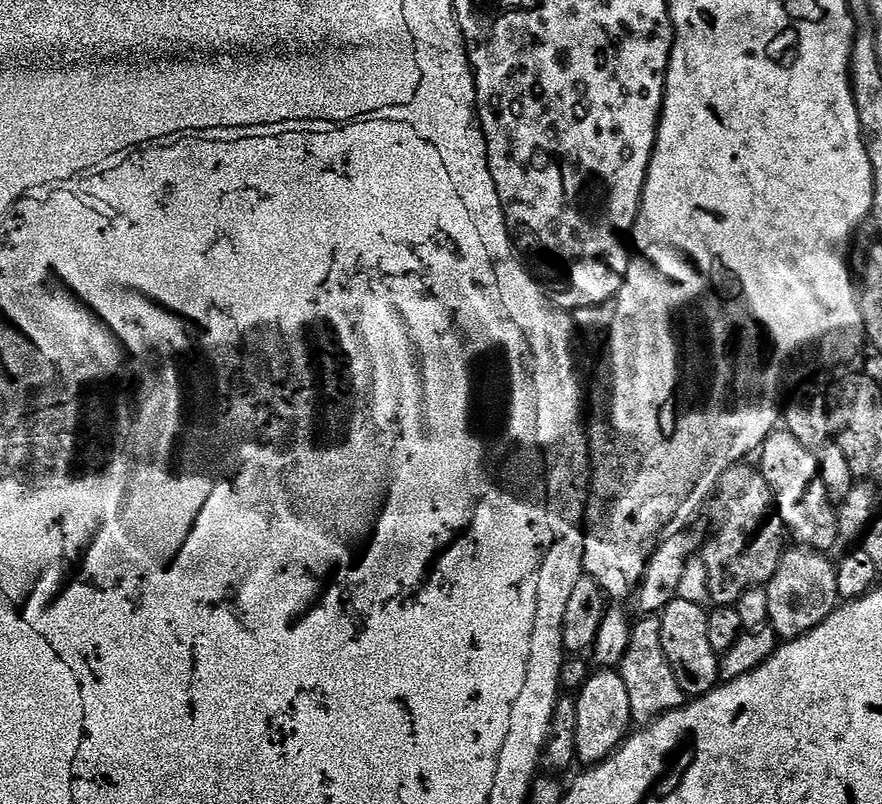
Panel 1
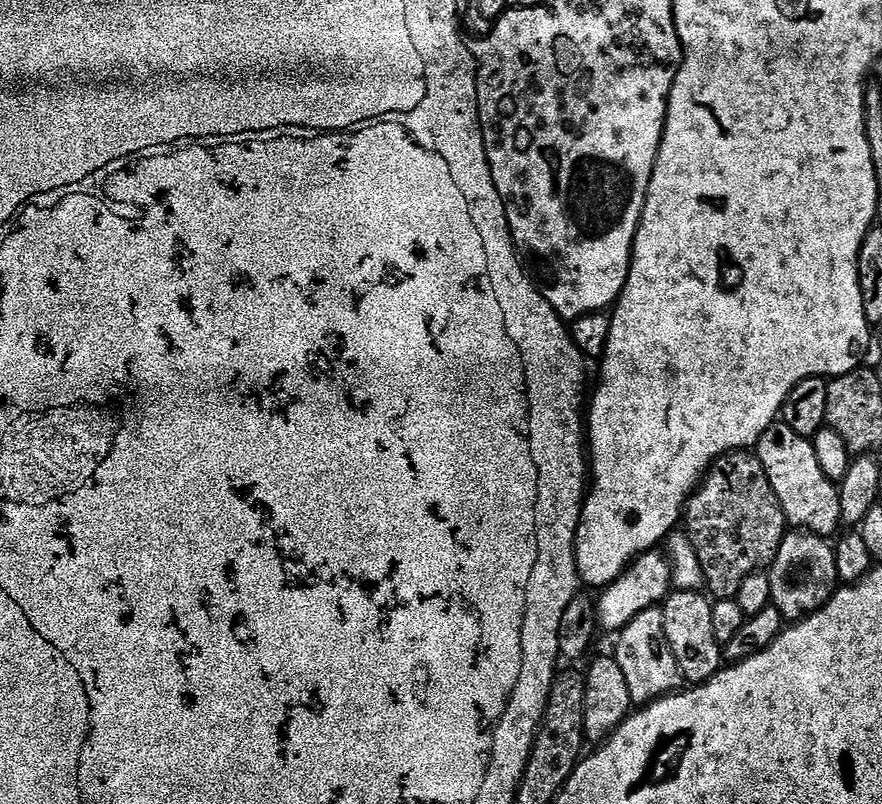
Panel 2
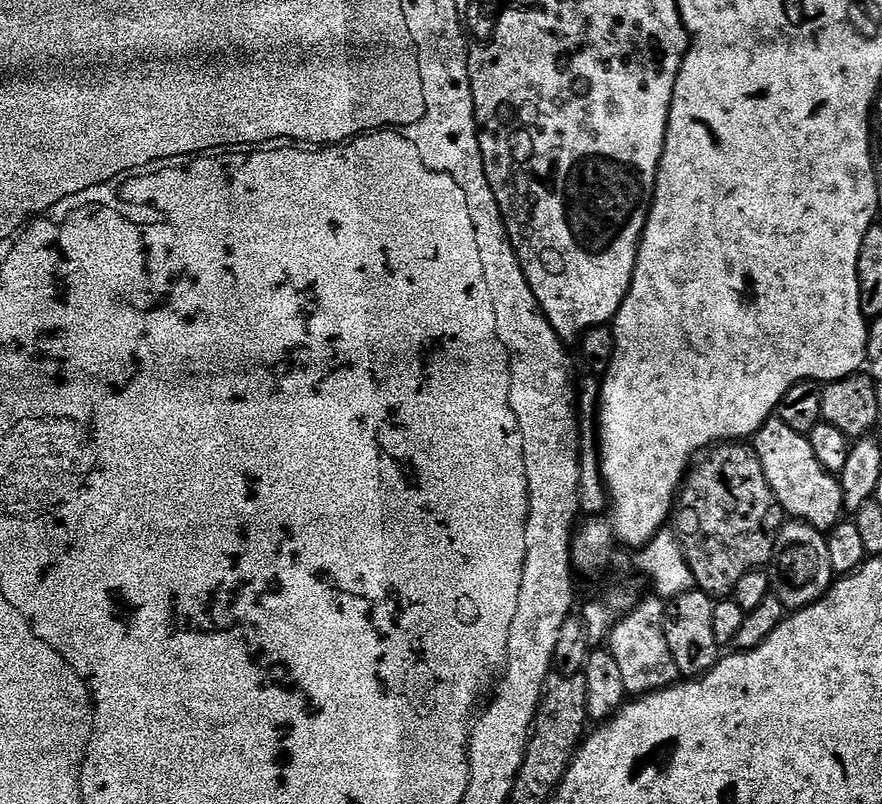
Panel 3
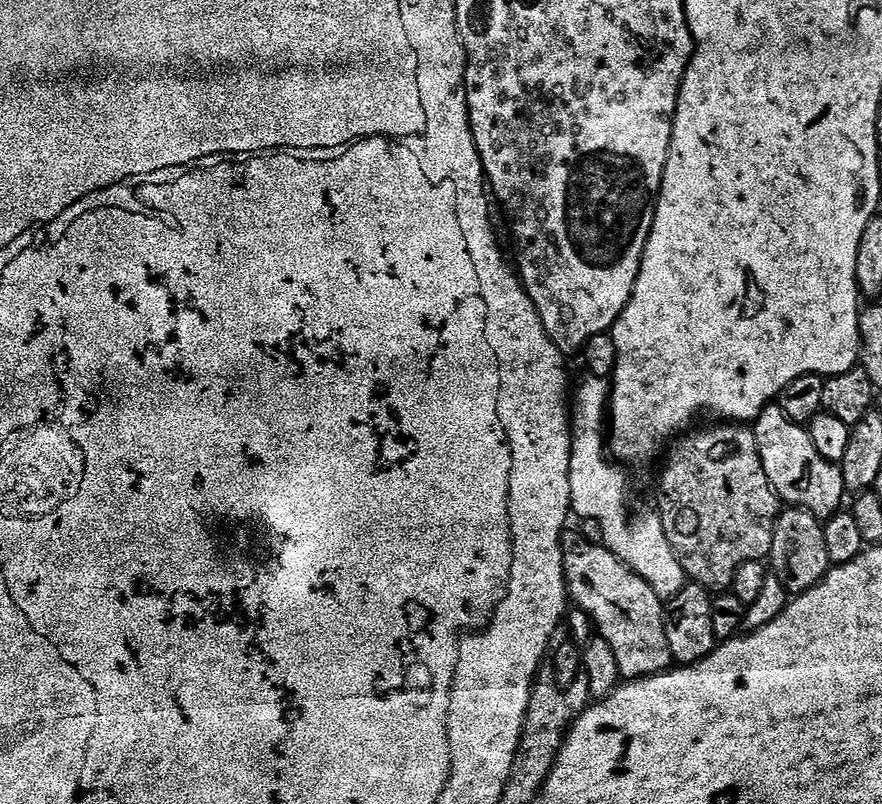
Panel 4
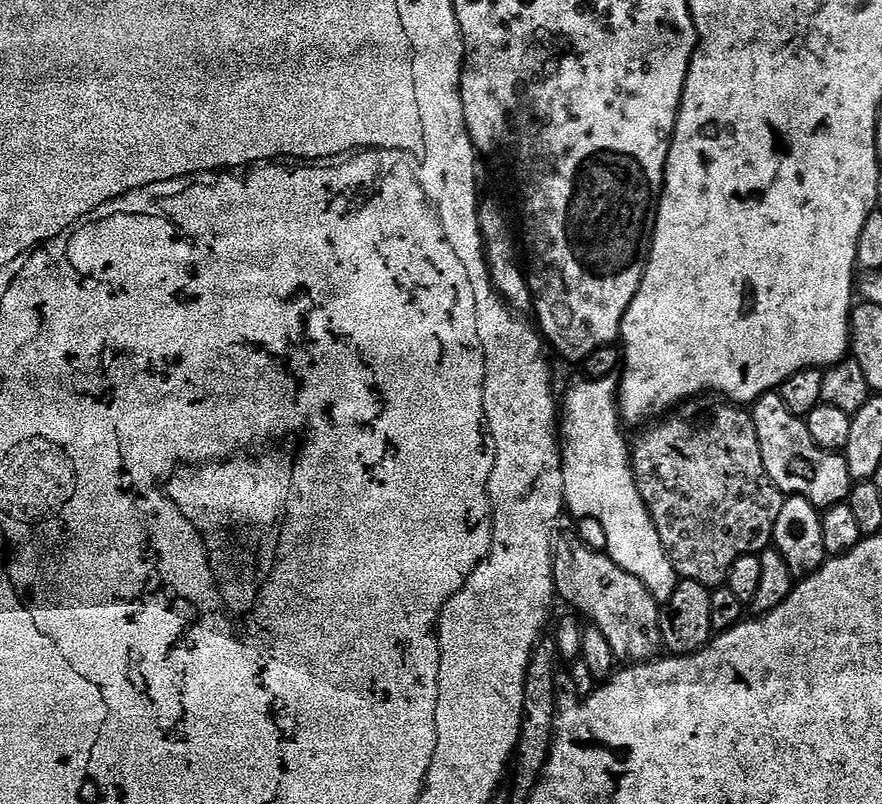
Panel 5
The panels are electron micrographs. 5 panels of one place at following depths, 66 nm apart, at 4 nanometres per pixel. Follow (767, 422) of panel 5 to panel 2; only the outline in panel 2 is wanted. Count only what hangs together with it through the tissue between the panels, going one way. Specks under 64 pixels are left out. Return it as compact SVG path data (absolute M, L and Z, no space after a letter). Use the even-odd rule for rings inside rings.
M777 422L761 434L759 442L754 445L754 455L762 462L766 478L784 511L785 521L793 529L825 538L835 537L841 531L840 489L822 474L822 466L818 466L818 457L809 437L794 434L790 426Z

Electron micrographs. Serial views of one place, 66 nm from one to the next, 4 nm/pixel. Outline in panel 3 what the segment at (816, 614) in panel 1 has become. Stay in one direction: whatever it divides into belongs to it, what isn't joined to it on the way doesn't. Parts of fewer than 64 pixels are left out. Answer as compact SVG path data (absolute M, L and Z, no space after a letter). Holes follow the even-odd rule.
M789 519L780 526L766 571L771 595L776 596L786 610L799 610L817 604L834 583L827 535L806 522Z

